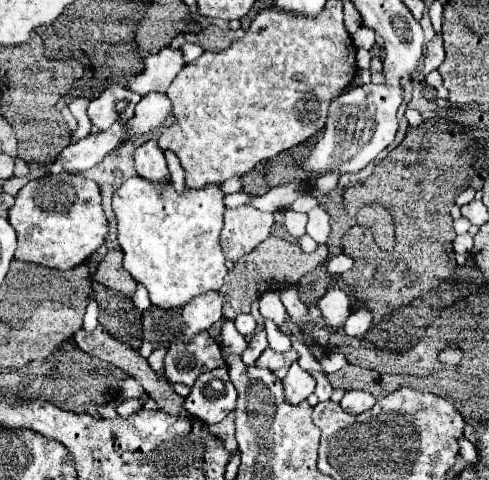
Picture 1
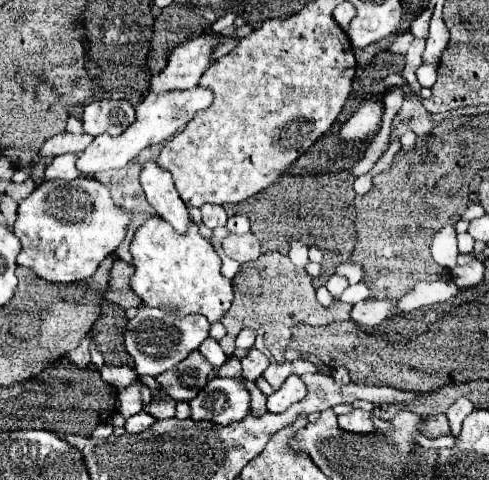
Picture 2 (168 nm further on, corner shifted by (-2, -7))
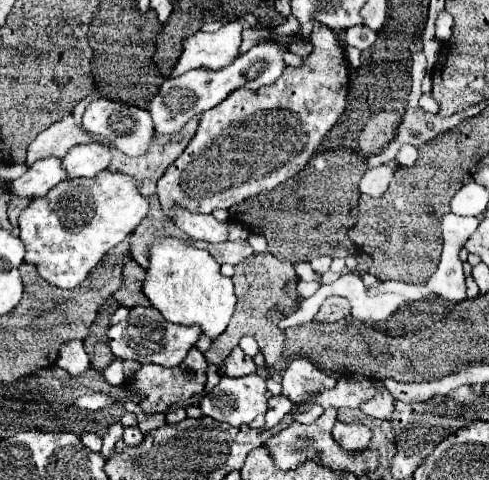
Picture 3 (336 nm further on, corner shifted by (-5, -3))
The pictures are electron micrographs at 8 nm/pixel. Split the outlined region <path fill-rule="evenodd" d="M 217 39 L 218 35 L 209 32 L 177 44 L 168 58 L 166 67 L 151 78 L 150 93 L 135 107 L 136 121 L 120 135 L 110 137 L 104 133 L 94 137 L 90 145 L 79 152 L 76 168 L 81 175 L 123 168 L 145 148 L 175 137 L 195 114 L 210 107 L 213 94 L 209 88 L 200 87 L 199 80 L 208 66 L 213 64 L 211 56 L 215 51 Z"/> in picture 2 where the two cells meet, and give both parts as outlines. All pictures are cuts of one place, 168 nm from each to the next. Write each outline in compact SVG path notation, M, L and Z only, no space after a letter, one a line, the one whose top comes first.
M209 32L203 34L203 36L197 36L192 40L177 44L168 58L166 67L151 78L151 92L160 94L165 92L182 92L196 88L196 86L199 85L199 80L203 72L208 69L208 66L213 64L211 56L212 52L215 51L217 39L218 35Z
M200 85L182 92L155 94L150 91L135 107L136 121L120 135L110 137L104 133L94 137L90 145L77 155L76 168L81 175L123 168L145 148L175 137L194 118L195 114L210 107L212 101L213 94L209 88L203 88Z

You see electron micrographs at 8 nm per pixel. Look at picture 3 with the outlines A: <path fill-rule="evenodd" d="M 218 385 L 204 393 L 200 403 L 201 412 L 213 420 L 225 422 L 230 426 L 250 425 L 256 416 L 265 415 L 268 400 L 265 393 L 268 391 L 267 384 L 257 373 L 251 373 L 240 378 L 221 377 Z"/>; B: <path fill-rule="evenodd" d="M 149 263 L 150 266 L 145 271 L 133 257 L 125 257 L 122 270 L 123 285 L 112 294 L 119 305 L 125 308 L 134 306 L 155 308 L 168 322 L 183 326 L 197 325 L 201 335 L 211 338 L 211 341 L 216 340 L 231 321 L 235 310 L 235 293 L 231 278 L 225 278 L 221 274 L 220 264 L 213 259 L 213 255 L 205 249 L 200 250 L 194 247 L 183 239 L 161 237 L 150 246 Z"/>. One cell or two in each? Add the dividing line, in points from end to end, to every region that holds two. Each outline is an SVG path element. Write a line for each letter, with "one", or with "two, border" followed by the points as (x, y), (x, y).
A: one
B: two, border (146, 271), (141, 288), (150, 306)

